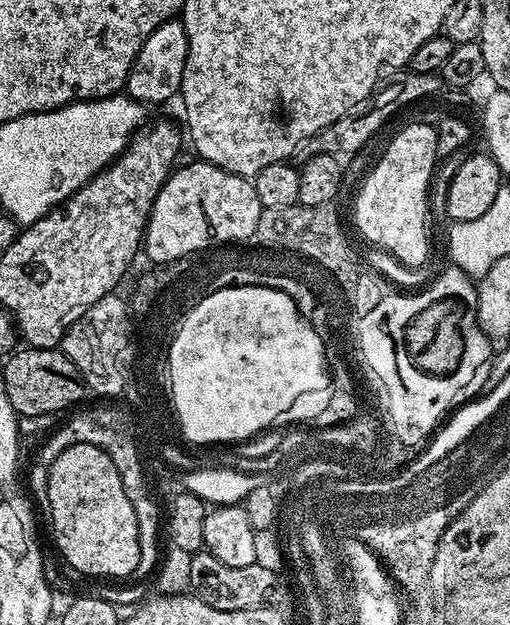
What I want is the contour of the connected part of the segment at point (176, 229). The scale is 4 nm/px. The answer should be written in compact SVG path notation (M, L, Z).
M194 159L191 165L186 165L183 169L175 168L162 185L150 212L150 220L146 223L144 244L149 248L151 257L166 260L199 245L205 245L209 237L221 246L225 246L228 241L249 242L256 231L256 223L260 223L262 211L262 204L254 190L253 180L224 171L220 167L210 165L207 161Z

